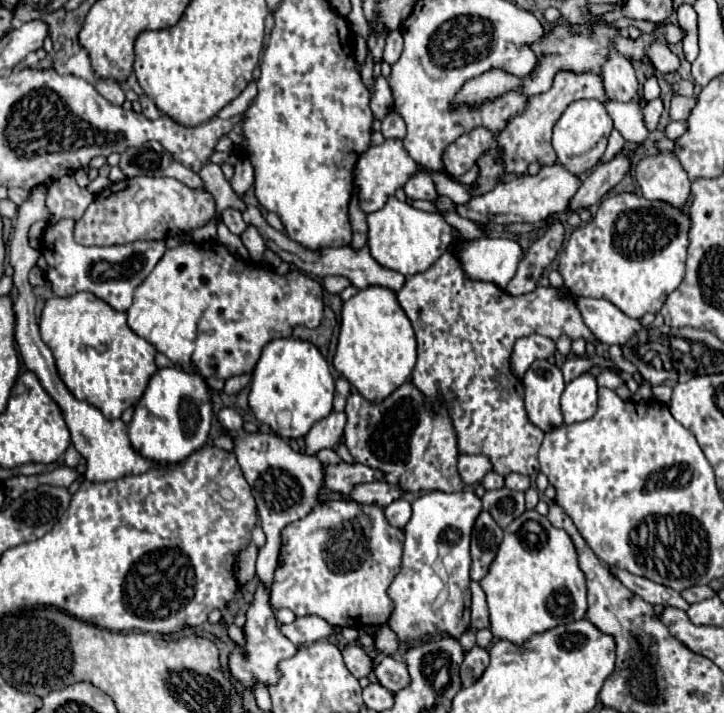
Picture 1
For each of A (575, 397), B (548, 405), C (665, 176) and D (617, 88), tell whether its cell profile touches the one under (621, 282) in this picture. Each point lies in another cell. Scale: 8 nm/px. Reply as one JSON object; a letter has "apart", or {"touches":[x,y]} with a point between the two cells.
{"A":"apart","B":"apart","C":{"touches":[661,200]},"D":"apart"}

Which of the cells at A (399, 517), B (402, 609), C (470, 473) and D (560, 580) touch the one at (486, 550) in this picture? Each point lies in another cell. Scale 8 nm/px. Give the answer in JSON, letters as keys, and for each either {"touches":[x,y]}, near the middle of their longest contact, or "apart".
{"A":"apart","B":{"touches":[469,545]},"C":"apart","D":{"touches":[495,555]}}

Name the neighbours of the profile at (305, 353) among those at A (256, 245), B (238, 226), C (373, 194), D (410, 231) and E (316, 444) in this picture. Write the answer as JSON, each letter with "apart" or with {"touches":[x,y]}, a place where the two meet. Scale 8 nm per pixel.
{"A":"apart","B":"apart","C":"apart","D":"apart","E":{"touches":[316,422]}}

